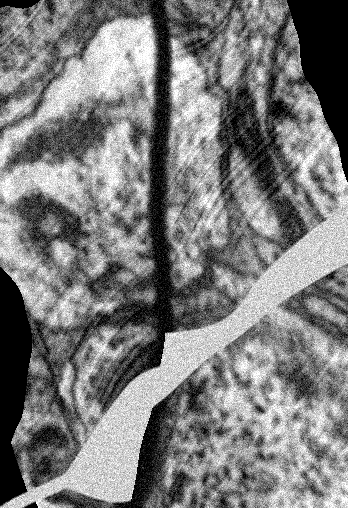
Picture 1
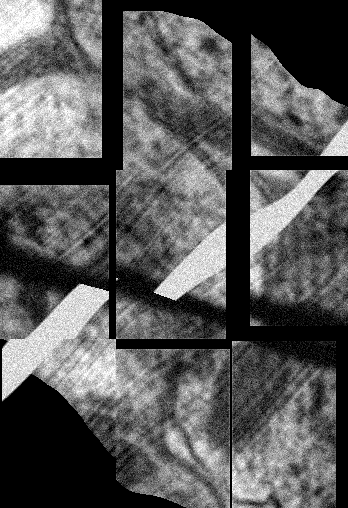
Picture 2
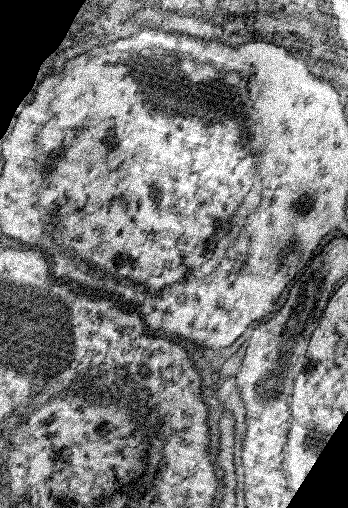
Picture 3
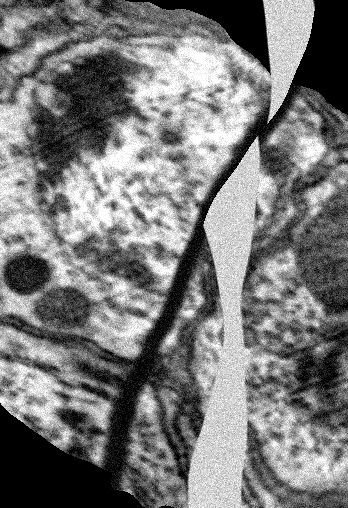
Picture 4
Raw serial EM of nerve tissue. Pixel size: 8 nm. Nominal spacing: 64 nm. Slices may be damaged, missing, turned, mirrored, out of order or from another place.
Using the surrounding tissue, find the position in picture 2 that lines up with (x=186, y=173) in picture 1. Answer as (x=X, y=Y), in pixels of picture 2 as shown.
(x=152, y=174)

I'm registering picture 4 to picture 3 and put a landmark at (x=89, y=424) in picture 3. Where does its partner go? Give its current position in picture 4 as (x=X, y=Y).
(x=335, y=359)

